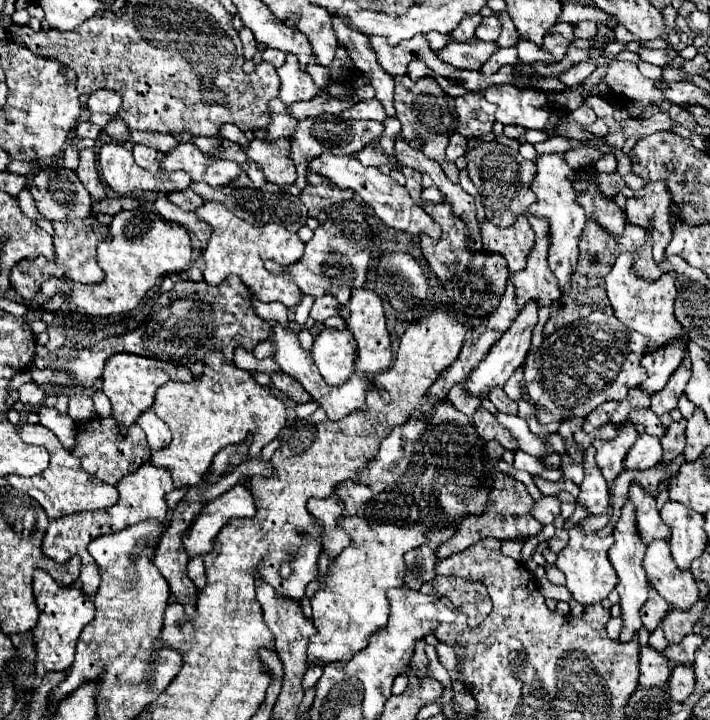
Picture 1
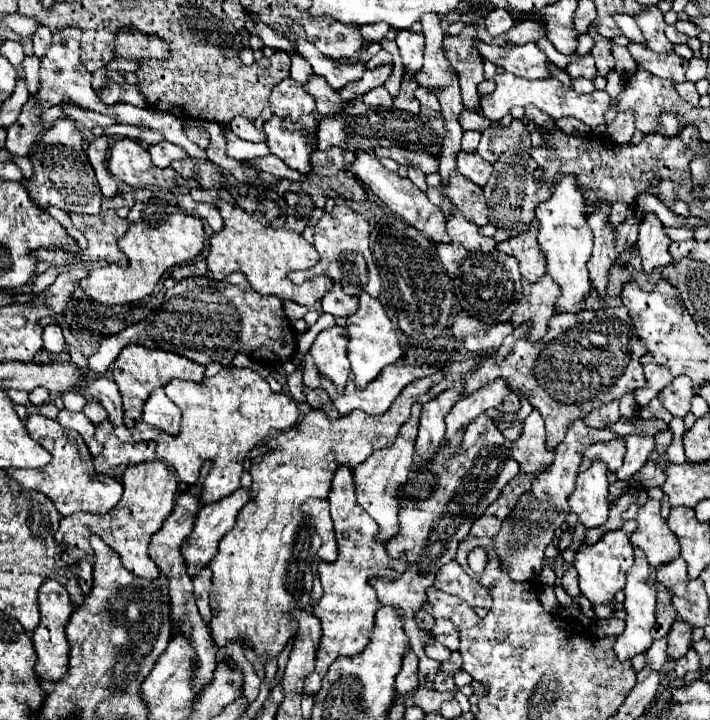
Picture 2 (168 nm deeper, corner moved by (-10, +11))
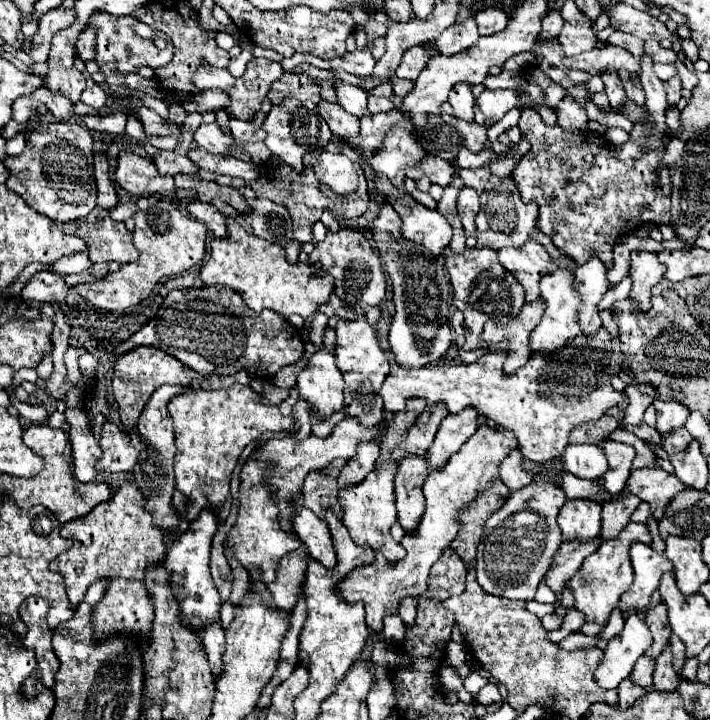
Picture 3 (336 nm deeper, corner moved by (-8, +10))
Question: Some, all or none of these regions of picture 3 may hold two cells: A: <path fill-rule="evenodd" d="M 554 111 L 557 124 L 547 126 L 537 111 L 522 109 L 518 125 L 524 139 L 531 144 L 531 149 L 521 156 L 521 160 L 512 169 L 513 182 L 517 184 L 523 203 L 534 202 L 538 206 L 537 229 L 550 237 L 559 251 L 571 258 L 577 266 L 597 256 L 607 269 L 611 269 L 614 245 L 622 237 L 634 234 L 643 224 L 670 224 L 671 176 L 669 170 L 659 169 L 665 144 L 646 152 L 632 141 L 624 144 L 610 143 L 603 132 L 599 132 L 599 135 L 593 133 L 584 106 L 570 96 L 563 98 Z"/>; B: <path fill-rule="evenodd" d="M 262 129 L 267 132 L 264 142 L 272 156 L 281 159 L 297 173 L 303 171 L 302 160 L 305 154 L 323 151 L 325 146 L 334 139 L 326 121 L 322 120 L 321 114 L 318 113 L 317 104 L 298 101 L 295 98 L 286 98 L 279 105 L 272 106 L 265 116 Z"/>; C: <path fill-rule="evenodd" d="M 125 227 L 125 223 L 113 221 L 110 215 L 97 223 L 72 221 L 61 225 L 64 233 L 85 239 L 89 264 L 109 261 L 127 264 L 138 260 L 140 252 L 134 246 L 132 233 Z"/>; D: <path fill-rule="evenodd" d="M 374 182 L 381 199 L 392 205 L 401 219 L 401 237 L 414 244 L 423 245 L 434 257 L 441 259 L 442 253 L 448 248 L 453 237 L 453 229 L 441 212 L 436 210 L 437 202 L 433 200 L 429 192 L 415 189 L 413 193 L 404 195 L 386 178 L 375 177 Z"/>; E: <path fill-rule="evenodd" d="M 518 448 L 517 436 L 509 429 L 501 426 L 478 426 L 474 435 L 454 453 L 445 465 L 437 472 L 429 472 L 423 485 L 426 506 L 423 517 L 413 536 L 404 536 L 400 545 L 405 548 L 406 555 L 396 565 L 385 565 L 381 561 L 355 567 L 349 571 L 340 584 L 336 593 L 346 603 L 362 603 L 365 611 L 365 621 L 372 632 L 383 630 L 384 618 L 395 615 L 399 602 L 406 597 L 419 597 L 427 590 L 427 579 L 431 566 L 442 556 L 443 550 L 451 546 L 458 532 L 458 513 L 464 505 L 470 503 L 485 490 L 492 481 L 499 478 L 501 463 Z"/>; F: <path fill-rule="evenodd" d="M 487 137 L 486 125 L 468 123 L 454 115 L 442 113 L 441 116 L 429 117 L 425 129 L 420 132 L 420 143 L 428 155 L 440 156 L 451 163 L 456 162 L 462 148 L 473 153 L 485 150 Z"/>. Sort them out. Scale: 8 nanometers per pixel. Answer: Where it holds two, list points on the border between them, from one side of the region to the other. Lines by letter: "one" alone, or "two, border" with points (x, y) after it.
A: two, border (557, 124), (569, 131), (589, 128)
B: one
C: one
D: two, border (407, 194), (424, 206), (435, 210)
E: one
F: one

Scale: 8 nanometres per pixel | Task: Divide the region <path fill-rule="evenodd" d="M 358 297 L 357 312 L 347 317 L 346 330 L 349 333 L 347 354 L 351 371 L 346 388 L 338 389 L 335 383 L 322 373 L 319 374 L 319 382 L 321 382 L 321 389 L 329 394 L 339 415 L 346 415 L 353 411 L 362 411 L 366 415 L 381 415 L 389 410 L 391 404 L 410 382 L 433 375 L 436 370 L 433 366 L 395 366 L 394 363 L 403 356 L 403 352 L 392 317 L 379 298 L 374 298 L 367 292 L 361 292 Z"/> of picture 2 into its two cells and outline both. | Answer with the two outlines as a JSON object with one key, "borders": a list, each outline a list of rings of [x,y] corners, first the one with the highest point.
{"borders":[[[[361,292],[358,296],[359,307],[353,316],[347,317],[347,333],[349,343],[347,354],[349,355],[351,371],[358,387],[366,387],[371,380],[377,377],[382,370],[394,365],[397,359],[403,356],[402,345],[399,343],[396,328],[393,325],[392,317],[383,307],[379,298],[370,296],[367,292]]],[[[389,365],[364,388],[358,387],[358,384],[355,382],[353,371],[350,371],[346,388],[342,390],[338,389],[335,383],[333,383],[328,376],[325,376],[325,374],[319,374],[319,382],[321,382],[321,389],[329,394],[331,402],[333,402],[337,411],[339,411],[339,415],[346,415],[353,411],[362,411],[362,413],[366,413],[366,415],[381,415],[389,410],[391,404],[393,404],[400,392],[404,390],[410,382],[423,379],[428,375],[433,375],[435,372],[436,370],[433,366]]]]}

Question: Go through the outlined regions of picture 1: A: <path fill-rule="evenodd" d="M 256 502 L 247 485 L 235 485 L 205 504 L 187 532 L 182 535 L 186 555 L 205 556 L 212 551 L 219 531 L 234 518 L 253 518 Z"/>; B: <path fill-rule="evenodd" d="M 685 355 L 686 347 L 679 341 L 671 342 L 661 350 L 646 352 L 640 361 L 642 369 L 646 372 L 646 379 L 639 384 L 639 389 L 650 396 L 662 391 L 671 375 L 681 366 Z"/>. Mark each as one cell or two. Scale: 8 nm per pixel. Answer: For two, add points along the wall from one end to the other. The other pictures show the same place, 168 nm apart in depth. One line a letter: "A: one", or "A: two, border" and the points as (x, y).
A: one
B: one

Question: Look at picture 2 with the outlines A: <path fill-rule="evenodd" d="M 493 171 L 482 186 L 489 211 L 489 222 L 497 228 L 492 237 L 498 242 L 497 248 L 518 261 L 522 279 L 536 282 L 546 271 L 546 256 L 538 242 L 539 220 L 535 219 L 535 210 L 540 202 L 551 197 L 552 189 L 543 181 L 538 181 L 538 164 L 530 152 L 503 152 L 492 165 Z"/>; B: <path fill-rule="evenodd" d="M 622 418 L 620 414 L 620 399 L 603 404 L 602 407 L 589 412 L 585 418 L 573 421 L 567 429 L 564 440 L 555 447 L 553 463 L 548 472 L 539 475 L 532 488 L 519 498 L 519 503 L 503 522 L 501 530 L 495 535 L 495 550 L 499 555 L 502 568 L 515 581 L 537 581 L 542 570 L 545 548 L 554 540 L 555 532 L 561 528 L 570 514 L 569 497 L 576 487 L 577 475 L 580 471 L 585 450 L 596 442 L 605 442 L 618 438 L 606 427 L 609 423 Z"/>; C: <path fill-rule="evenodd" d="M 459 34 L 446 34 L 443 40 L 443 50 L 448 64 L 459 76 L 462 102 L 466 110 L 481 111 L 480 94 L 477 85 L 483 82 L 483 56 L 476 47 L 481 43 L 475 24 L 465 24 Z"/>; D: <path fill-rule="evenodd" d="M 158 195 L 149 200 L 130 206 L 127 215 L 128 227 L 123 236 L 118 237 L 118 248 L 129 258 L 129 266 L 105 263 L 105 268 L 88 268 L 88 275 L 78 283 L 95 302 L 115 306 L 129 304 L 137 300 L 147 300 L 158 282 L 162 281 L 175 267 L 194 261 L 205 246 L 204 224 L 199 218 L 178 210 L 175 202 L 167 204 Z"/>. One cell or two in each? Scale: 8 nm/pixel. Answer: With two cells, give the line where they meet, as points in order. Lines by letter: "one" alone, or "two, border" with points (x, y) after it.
A: two, border (534, 219), (525, 231), (498, 242)
B: two, border (581, 419), (592, 427), (605, 427)
C: one
D: one

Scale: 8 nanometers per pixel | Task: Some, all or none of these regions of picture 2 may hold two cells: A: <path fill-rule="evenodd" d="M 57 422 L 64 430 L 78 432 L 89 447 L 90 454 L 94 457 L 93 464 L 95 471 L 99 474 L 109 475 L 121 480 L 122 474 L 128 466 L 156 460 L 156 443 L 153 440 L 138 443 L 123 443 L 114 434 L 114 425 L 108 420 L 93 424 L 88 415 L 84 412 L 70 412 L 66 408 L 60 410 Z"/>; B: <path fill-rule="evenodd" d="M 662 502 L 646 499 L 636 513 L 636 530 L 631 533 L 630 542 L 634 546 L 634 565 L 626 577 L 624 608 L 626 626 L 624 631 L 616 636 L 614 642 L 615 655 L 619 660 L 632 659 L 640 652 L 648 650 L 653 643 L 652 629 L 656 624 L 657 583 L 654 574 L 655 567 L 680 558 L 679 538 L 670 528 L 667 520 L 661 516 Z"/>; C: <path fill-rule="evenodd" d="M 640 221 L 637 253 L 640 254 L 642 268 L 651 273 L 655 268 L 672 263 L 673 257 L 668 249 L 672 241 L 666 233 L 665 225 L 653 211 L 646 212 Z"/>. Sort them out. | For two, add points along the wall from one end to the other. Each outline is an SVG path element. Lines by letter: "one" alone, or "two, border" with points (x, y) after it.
A: two, border (96, 425), (95, 439), (102, 446), (102, 450), (93, 456)
B: two, border (634, 548), (638, 547), (644, 553), (652, 574), (649, 578), (655, 581)
C: one

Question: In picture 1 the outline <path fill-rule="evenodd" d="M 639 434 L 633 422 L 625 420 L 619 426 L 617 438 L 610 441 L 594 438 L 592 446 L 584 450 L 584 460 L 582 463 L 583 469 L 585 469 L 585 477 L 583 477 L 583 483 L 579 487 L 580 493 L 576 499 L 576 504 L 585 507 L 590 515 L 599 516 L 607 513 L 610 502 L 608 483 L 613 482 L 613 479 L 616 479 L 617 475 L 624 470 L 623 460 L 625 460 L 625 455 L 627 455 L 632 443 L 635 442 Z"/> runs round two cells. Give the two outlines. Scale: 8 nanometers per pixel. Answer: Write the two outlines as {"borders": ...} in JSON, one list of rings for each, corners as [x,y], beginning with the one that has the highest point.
{"borders":[[[[625,420],[619,426],[617,438],[610,441],[594,438],[592,442],[594,459],[607,484],[613,482],[613,479],[616,479],[617,475],[624,470],[623,460],[625,460],[625,455],[627,455],[639,434],[633,422]]],[[[592,446],[584,450],[582,463],[585,477],[583,477],[583,483],[579,487],[580,493],[576,499],[576,504],[585,507],[590,515],[603,515],[607,513],[610,502],[609,485],[597,466]]]]}

